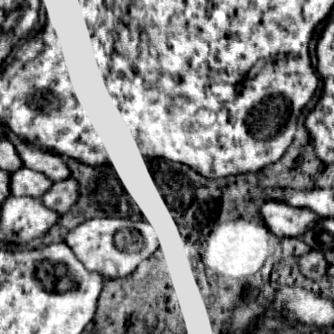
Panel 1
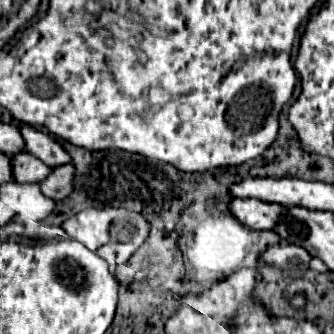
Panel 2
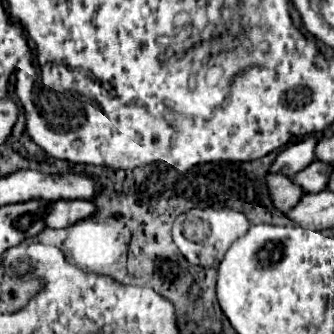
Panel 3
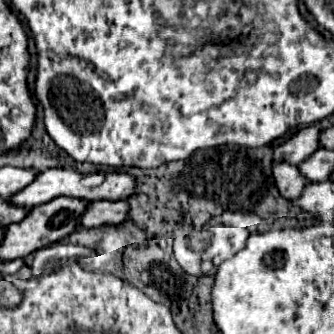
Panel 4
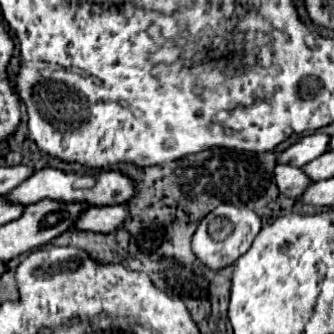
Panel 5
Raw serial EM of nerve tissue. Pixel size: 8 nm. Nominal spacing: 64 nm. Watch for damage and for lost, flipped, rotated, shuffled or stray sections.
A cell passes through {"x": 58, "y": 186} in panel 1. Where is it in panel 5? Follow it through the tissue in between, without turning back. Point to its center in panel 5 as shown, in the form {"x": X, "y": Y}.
{"x": 291, "y": 182}

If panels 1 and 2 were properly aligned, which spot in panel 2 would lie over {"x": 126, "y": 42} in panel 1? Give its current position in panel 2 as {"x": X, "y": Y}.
{"x": 109, "y": 37}

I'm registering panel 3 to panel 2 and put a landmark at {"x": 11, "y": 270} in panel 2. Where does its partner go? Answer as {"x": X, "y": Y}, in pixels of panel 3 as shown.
{"x": 321, "y": 257}

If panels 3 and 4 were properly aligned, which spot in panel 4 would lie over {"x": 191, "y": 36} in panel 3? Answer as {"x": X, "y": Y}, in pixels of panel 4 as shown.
{"x": 196, "y": 29}

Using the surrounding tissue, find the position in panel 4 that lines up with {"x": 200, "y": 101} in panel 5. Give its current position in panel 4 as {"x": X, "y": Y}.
{"x": 209, "y": 93}

